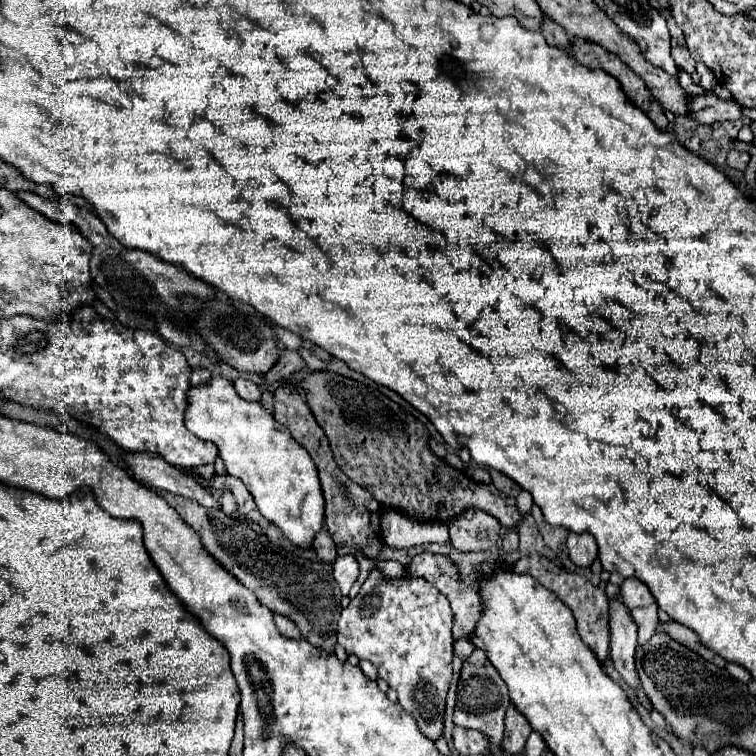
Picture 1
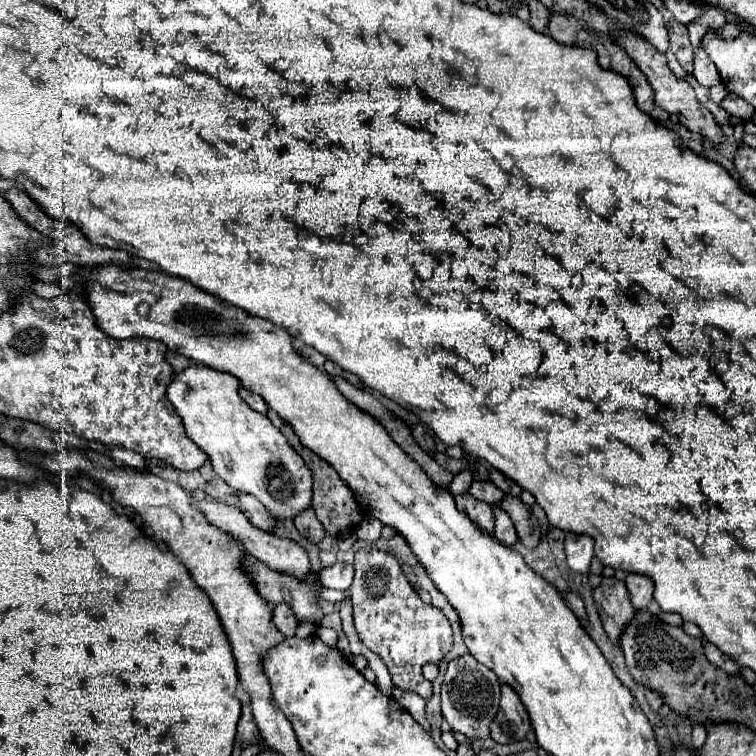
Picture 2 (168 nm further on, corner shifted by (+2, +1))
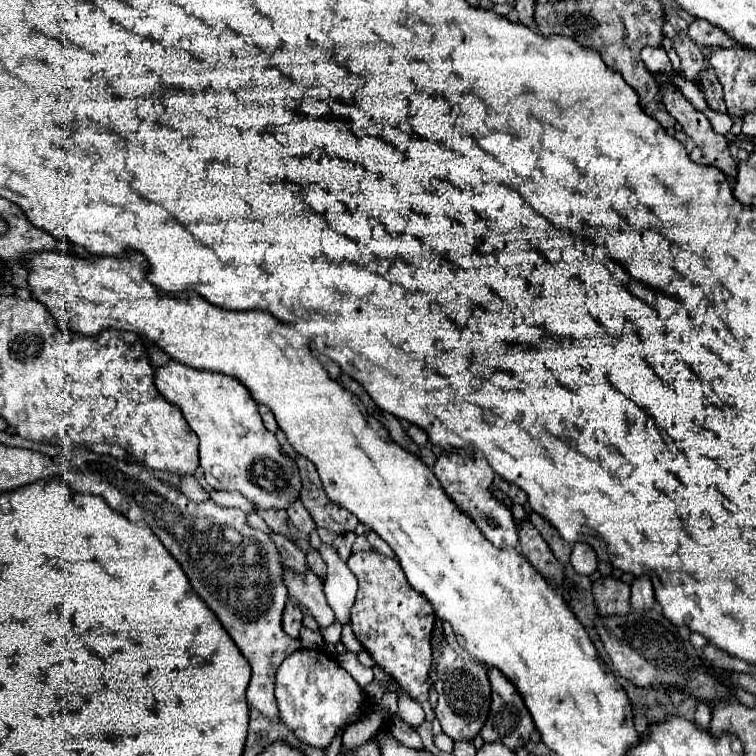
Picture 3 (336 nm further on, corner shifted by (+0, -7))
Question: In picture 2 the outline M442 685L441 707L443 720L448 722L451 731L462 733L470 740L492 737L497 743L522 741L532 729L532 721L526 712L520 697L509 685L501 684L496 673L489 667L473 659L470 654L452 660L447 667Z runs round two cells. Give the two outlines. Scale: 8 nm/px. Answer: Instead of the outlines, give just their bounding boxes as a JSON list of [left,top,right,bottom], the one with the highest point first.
[[441,654,501,740],[491,684,532,743]]

